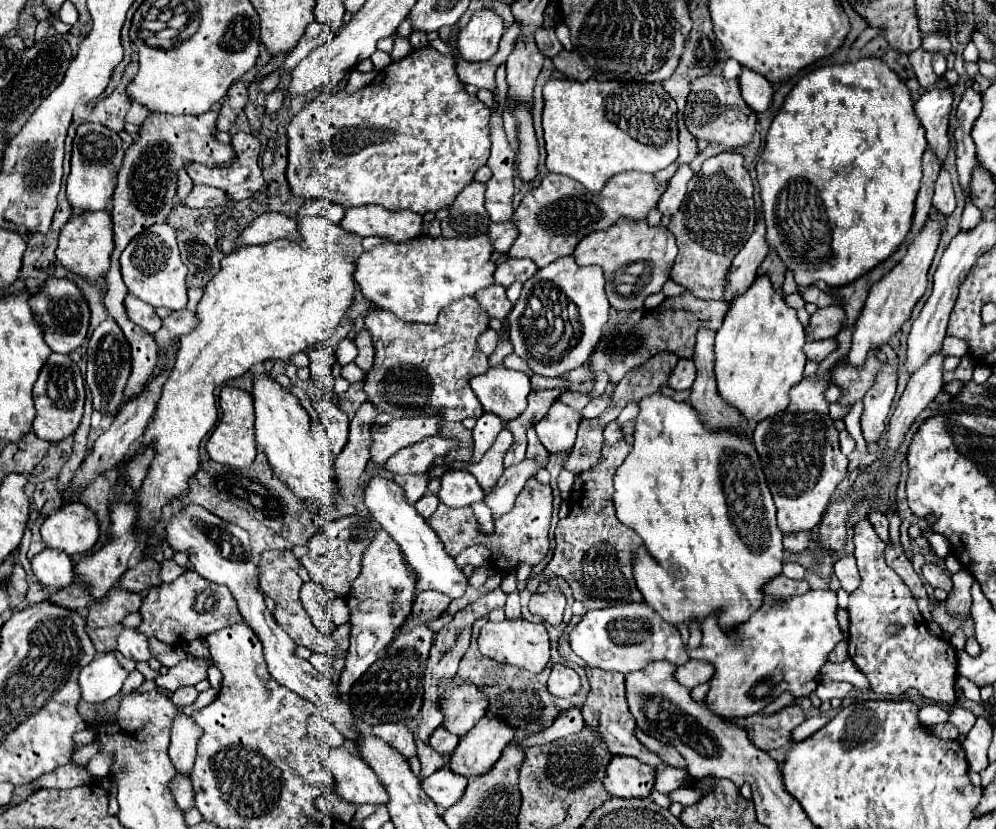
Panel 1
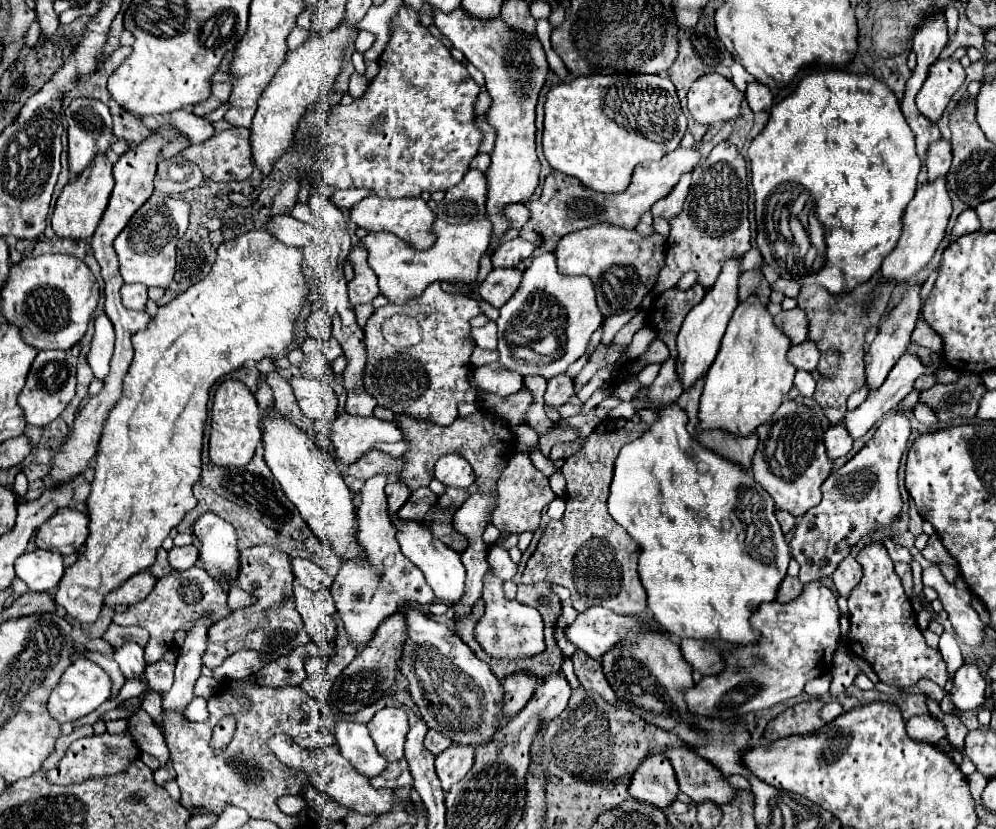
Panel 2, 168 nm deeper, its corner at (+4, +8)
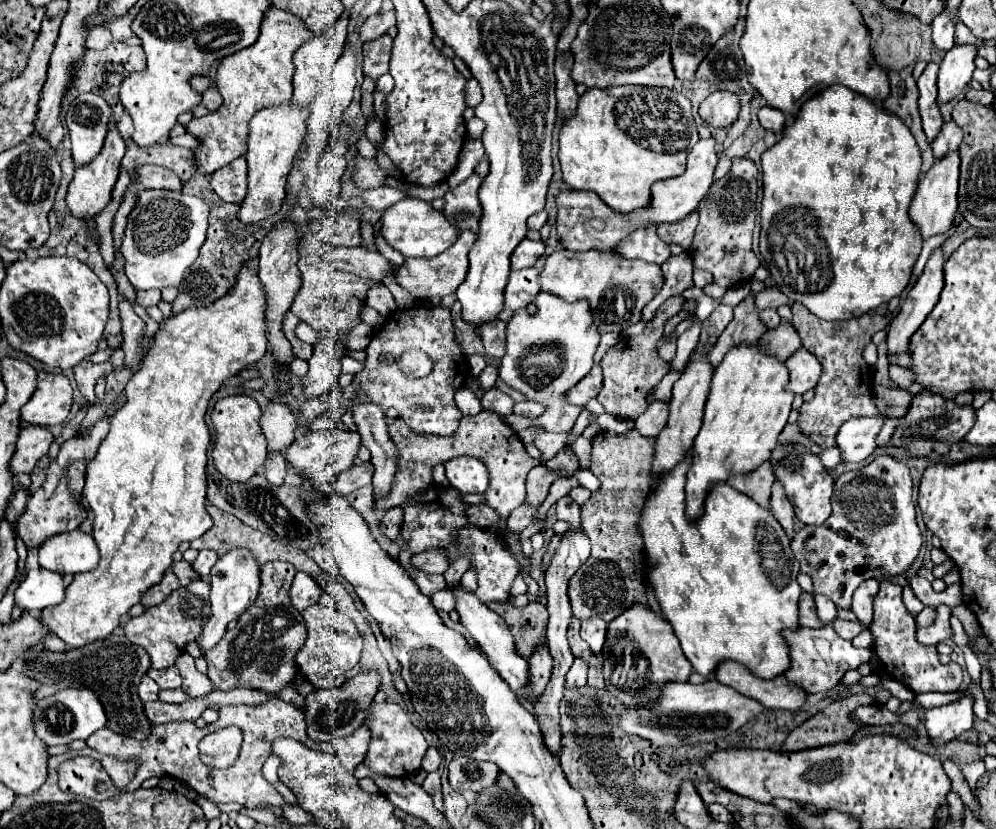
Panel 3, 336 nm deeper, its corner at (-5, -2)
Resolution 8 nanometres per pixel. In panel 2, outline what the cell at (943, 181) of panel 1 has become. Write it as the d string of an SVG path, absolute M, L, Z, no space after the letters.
M939 139L929 145L927 149L927 169L929 169L929 179L935 181L939 175L947 175L951 167L951 143L945 139Z

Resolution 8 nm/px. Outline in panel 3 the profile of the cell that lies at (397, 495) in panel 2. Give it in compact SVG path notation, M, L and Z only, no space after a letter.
M392 507L386 513L382 513L382 531L386 533L388 539L398 539L400 529L404 521L404 509L402 507Z

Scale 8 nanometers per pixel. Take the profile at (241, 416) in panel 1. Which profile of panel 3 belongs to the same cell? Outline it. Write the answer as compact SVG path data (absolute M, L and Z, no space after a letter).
M232 395L224 397L216 403L214 413L212 413L212 423L216 429L216 439L214 439L214 465L216 469L230 481L248 481L254 477L266 461L266 435L262 433L260 427L260 417L262 411L256 403L256 399L248 395Z

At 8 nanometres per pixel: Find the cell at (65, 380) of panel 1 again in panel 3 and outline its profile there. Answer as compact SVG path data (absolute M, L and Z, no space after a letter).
M38 371L38 387L22 407L22 421L28 425L60 425L72 407L72 385L64 373Z

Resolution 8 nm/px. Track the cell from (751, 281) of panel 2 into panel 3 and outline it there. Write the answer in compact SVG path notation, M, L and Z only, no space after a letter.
M750 293L740 305L734 307L734 319L728 323L728 327L722 331L722 335L716 341L716 347L712 349L712 363L718 365L728 349L732 349L738 343L754 345L756 339L760 339L768 327L760 321L758 307L754 303L754 293Z

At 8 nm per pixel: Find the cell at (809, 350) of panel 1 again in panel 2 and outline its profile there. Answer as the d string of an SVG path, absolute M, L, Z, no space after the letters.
M803 341L799 345L791 345L787 359L795 369L803 369L811 373L815 371L819 361L819 349L813 345L813 341Z

